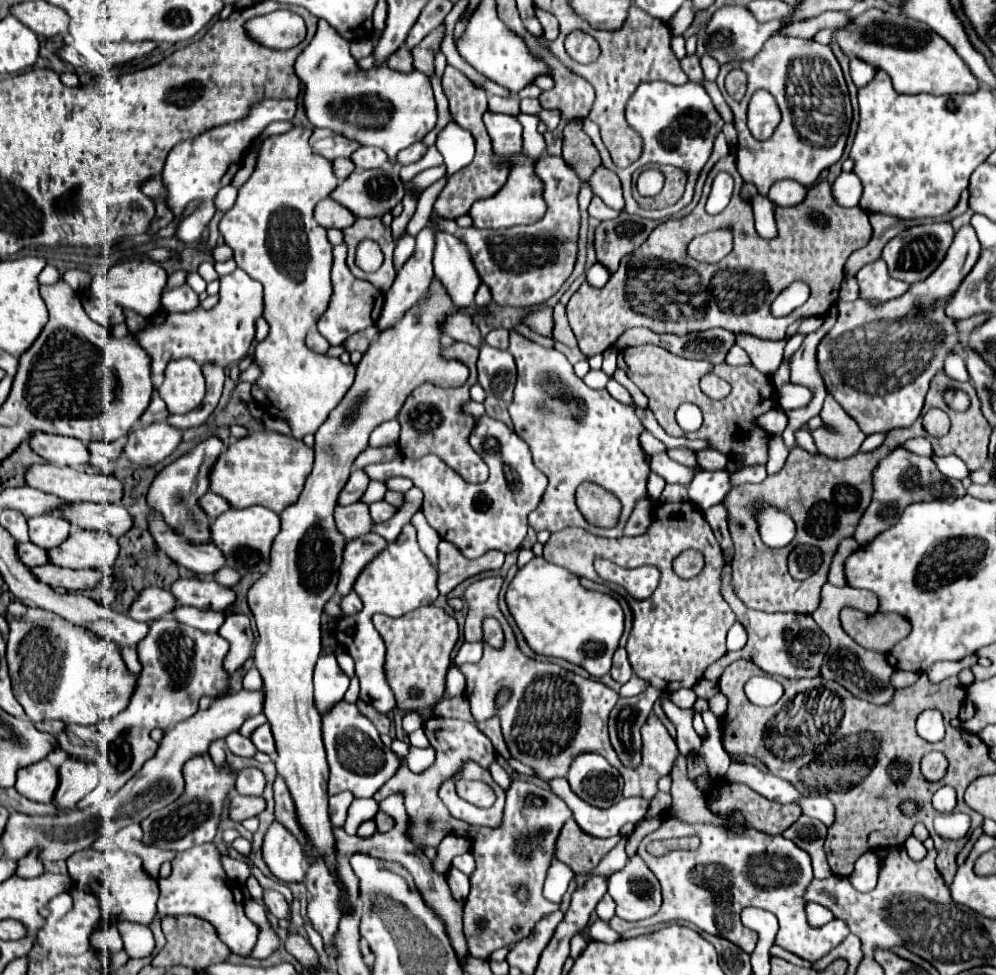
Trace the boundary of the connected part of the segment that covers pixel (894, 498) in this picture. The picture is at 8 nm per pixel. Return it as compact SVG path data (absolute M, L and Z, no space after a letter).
M896 448L894 452L890 452L878 464L878 468L874 470L874 476L872 476L872 488L874 488L872 502L866 508L866 512L862 514L862 518L860 518L860 522L856 524L856 530L854 530L854 540L860 546L868 544L880 532L894 526L908 504L928 502L928 500L934 500L934 498L938 498L938 500L956 500L956 498L966 494L966 490L962 488L962 482L942 476L936 470L936 464L932 462L932 458L910 454L904 448Z

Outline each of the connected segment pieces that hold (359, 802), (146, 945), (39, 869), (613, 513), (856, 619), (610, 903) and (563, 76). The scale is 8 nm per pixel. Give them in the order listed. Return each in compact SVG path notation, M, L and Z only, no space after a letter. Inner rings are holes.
M356 798L348 809L348 818L346 818L346 824L344 824L346 834L356 834L358 826L364 820L374 818L376 812L378 812L378 802L374 798Z
M118 922L118 932L124 940L124 950L130 958L150 956L154 950L154 936L148 926L136 922Z
M26 856L26 860L18 860L16 862L16 876L22 878L34 878L34 876L42 876L46 872L42 860L38 860L38 856Z
M582 482L575 494L576 504L588 522L596 526L612 528L620 514L620 502L602 486L594 482Z
M844 610L846 634L860 646L878 652L890 652L894 644L910 634L910 622L900 614L866 614Z
M608 894L598 902L596 914L598 914L598 918L602 918L602 920L610 920L610 918L614 916L614 900L612 900Z
M542 58L550 68L550 76L554 78L554 88L540 94L542 108L558 110L564 122L584 120L594 104L594 88L578 74L562 68L558 60Z

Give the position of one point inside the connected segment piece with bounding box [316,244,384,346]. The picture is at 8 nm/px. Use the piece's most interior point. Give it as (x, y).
(356, 304)

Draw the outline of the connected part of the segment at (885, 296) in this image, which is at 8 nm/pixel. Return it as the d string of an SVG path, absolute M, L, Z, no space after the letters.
M882 258L872 264L866 264L856 274L856 280L860 284L860 298L862 300L878 298L878 300L886 302L886 300L894 300L894 298L902 296L908 290L904 282L888 276L888 268Z

